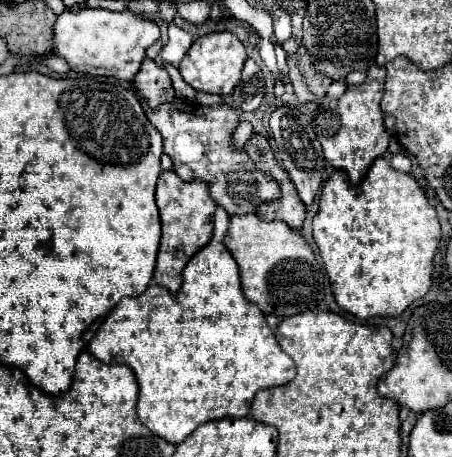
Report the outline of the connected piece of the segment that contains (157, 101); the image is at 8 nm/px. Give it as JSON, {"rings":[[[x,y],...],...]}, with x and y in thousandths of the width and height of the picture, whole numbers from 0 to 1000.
{"rings":[[[321,127],[312,140],[312,153],[299,162],[299,175],[290,175],[294,197],[325,219],[330,236],[347,241],[365,223],[387,219],[387,197],[378,184],[378,171],[361,144],[338,136],[334,127]]]}

